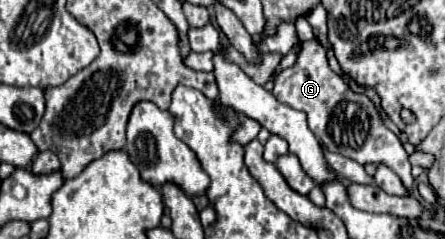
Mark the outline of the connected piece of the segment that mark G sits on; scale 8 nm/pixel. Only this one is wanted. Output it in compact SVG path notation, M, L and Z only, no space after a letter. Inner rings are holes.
M317 40L303 42L301 54L297 56L295 66L283 70L275 78L273 96L289 104L291 108L303 110L309 118L311 132L325 144L329 152L347 156L359 164L385 164L389 166L407 188L413 188L409 154L405 152L399 138L383 124L375 104L365 96L353 92L331 68L325 56L325 50Z

